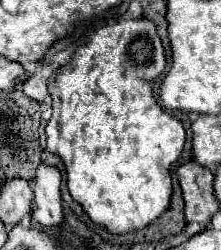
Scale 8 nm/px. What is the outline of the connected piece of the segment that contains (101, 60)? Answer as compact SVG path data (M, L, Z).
M140 17L140 19L118 19L110 25L102 25L96 27L82 45L76 47L72 59L60 67L58 73L54 73L48 81L48 89L52 95L52 119L46 125L46 139L48 139L48 149L56 155L60 155L60 159L64 161L66 167L66 175L68 175L68 189L70 195L84 207L84 211L88 213L88 217L106 227L110 233L128 233L128 231L138 231L142 227L146 227L150 221L154 221L156 217L160 217L160 213L164 213L170 205L170 197L172 197L172 177L170 177L170 165L180 157L182 147L184 147L184 139L186 139L186 131L182 127L182 123L168 115L154 97L154 89L152 89L152 81L164 71L166 67L166 57L164 57L164 47L162 41L156 33L156 27L152 21Z

